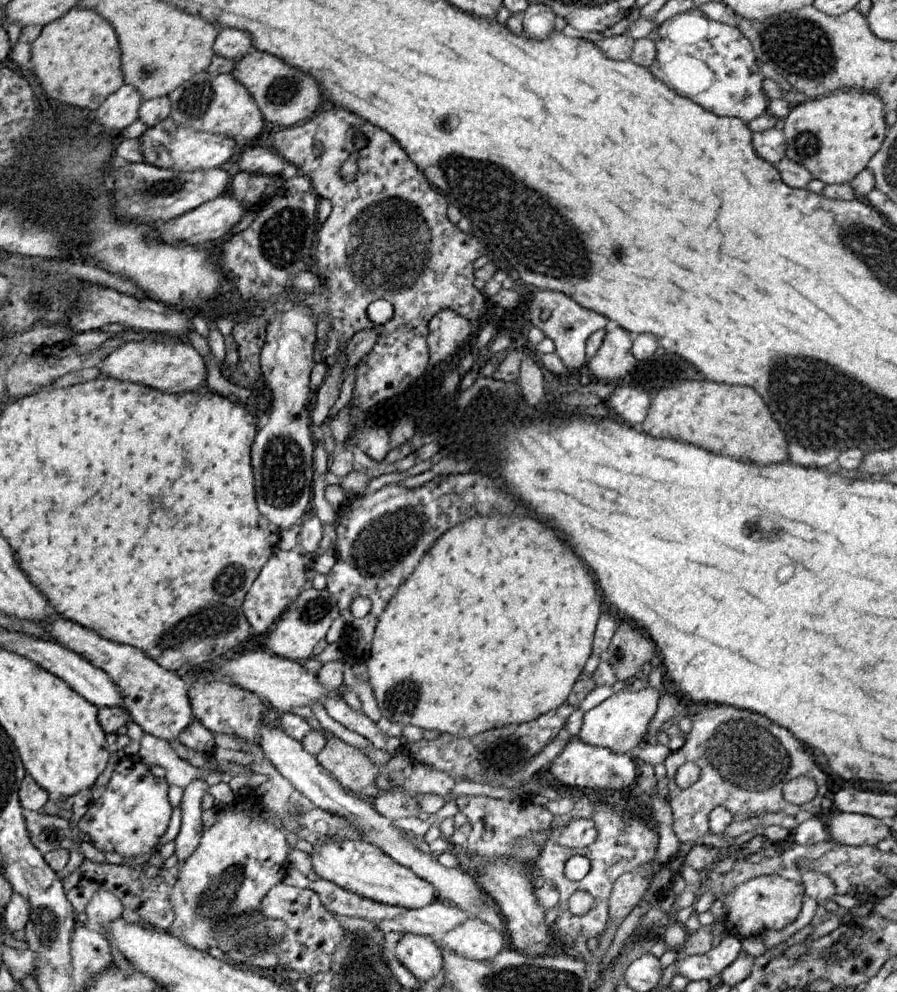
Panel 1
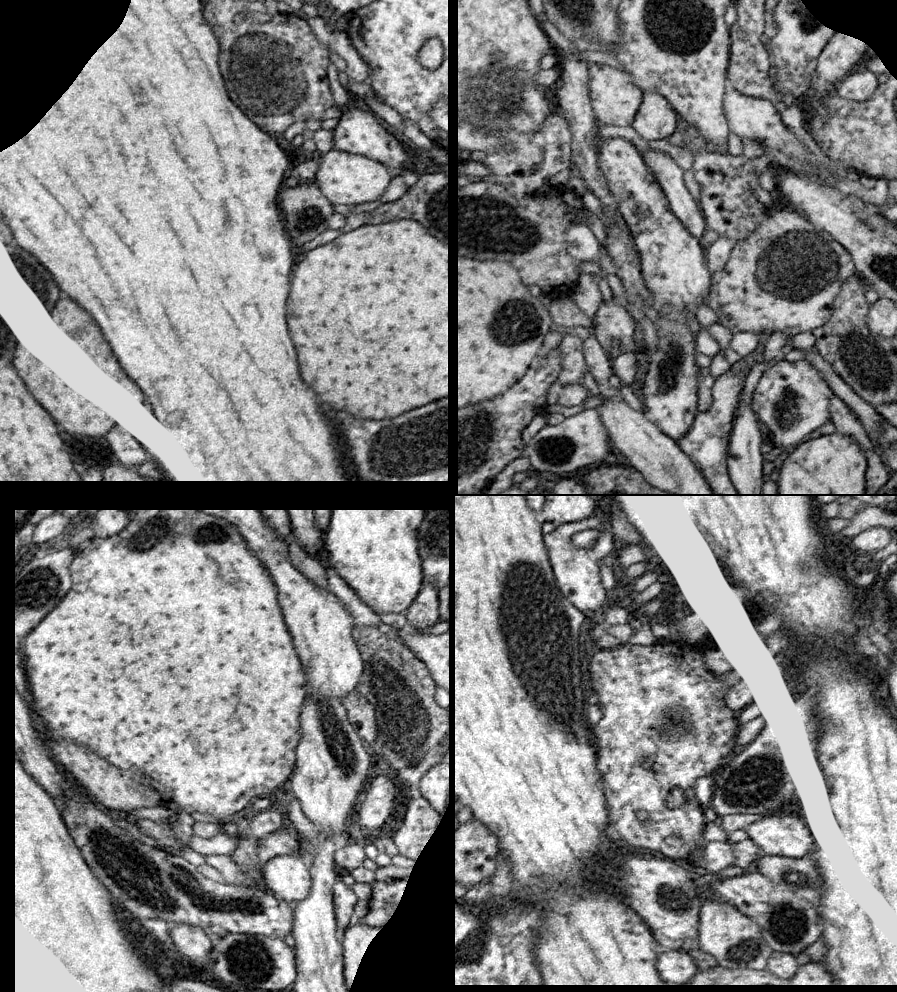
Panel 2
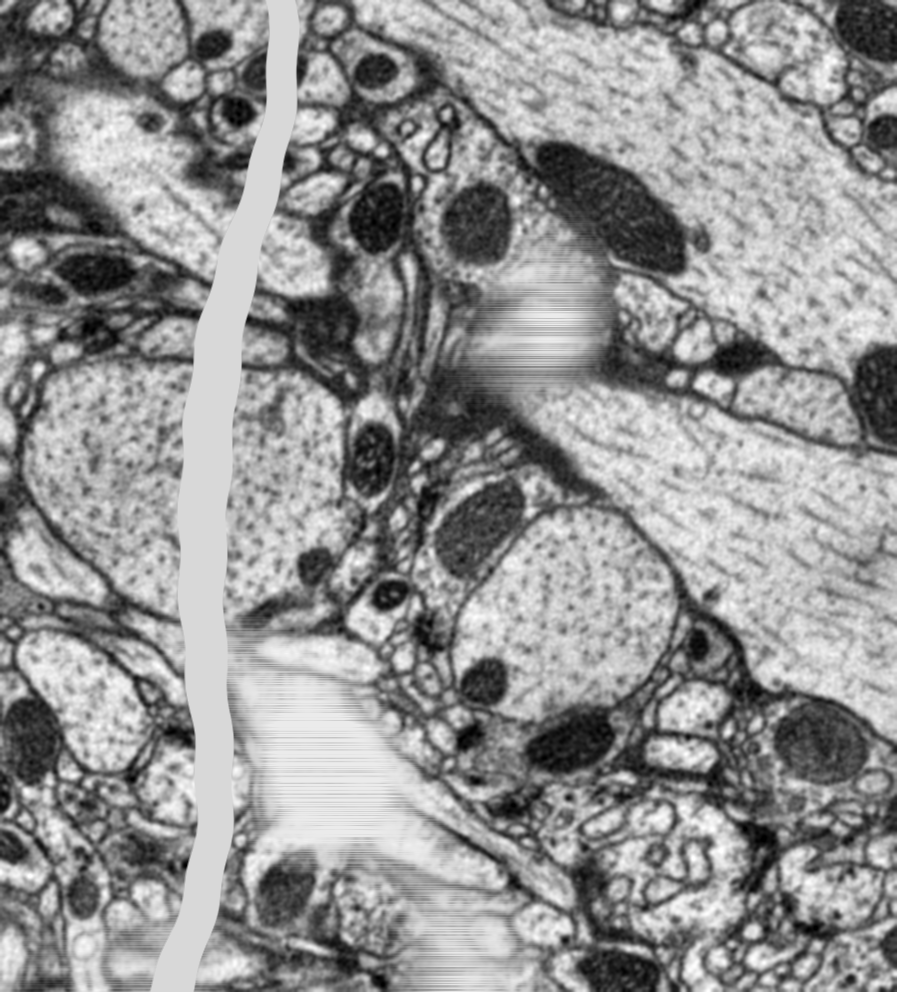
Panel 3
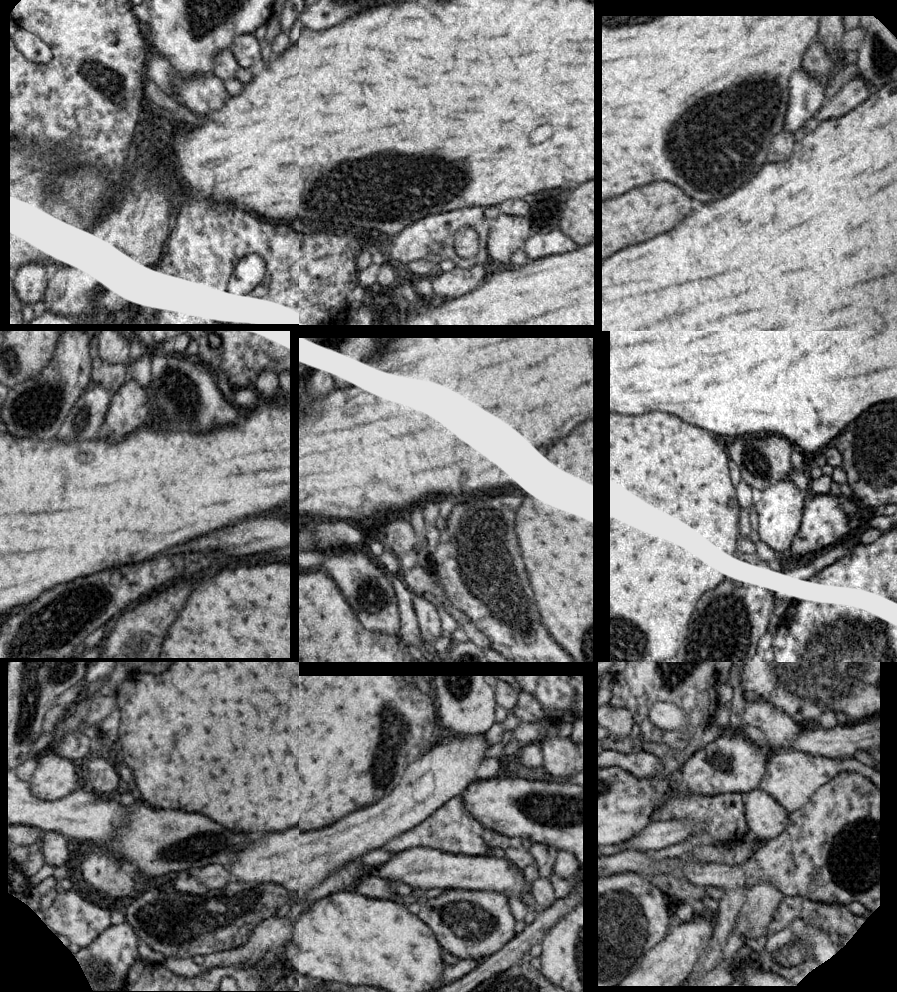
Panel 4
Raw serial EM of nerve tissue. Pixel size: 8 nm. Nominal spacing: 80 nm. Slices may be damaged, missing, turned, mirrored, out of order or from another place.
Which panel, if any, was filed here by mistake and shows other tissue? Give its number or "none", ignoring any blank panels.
none

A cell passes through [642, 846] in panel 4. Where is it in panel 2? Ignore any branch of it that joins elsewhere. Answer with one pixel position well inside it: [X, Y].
[686, 209]

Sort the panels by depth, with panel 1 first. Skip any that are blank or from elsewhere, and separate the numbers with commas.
1, 3, 2, 4

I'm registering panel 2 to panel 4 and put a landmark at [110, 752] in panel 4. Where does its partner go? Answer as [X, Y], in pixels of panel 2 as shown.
[250, 817]

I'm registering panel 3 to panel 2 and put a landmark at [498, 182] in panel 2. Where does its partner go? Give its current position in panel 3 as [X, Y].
[583, 793]

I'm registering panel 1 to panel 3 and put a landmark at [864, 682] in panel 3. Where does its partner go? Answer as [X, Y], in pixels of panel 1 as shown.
[786, 696]

